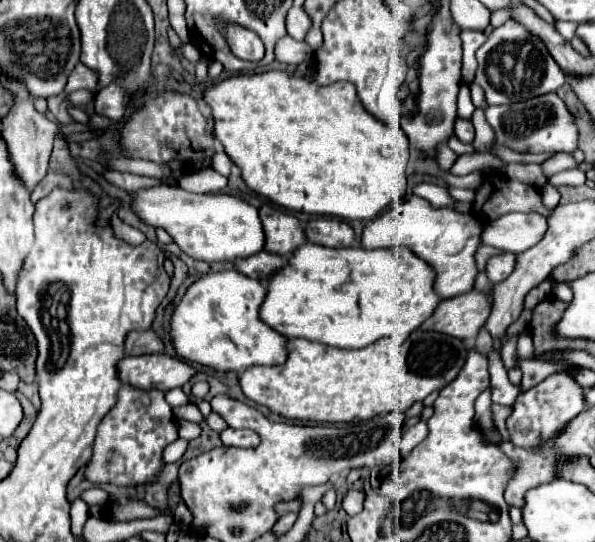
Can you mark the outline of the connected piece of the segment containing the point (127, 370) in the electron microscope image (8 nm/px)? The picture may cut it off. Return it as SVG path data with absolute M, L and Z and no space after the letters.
M150 354L150 356L126 356L120 362L120 378L132 386L142 386L142 390L158 388L172 390L184 386L198 370L168 354Z

